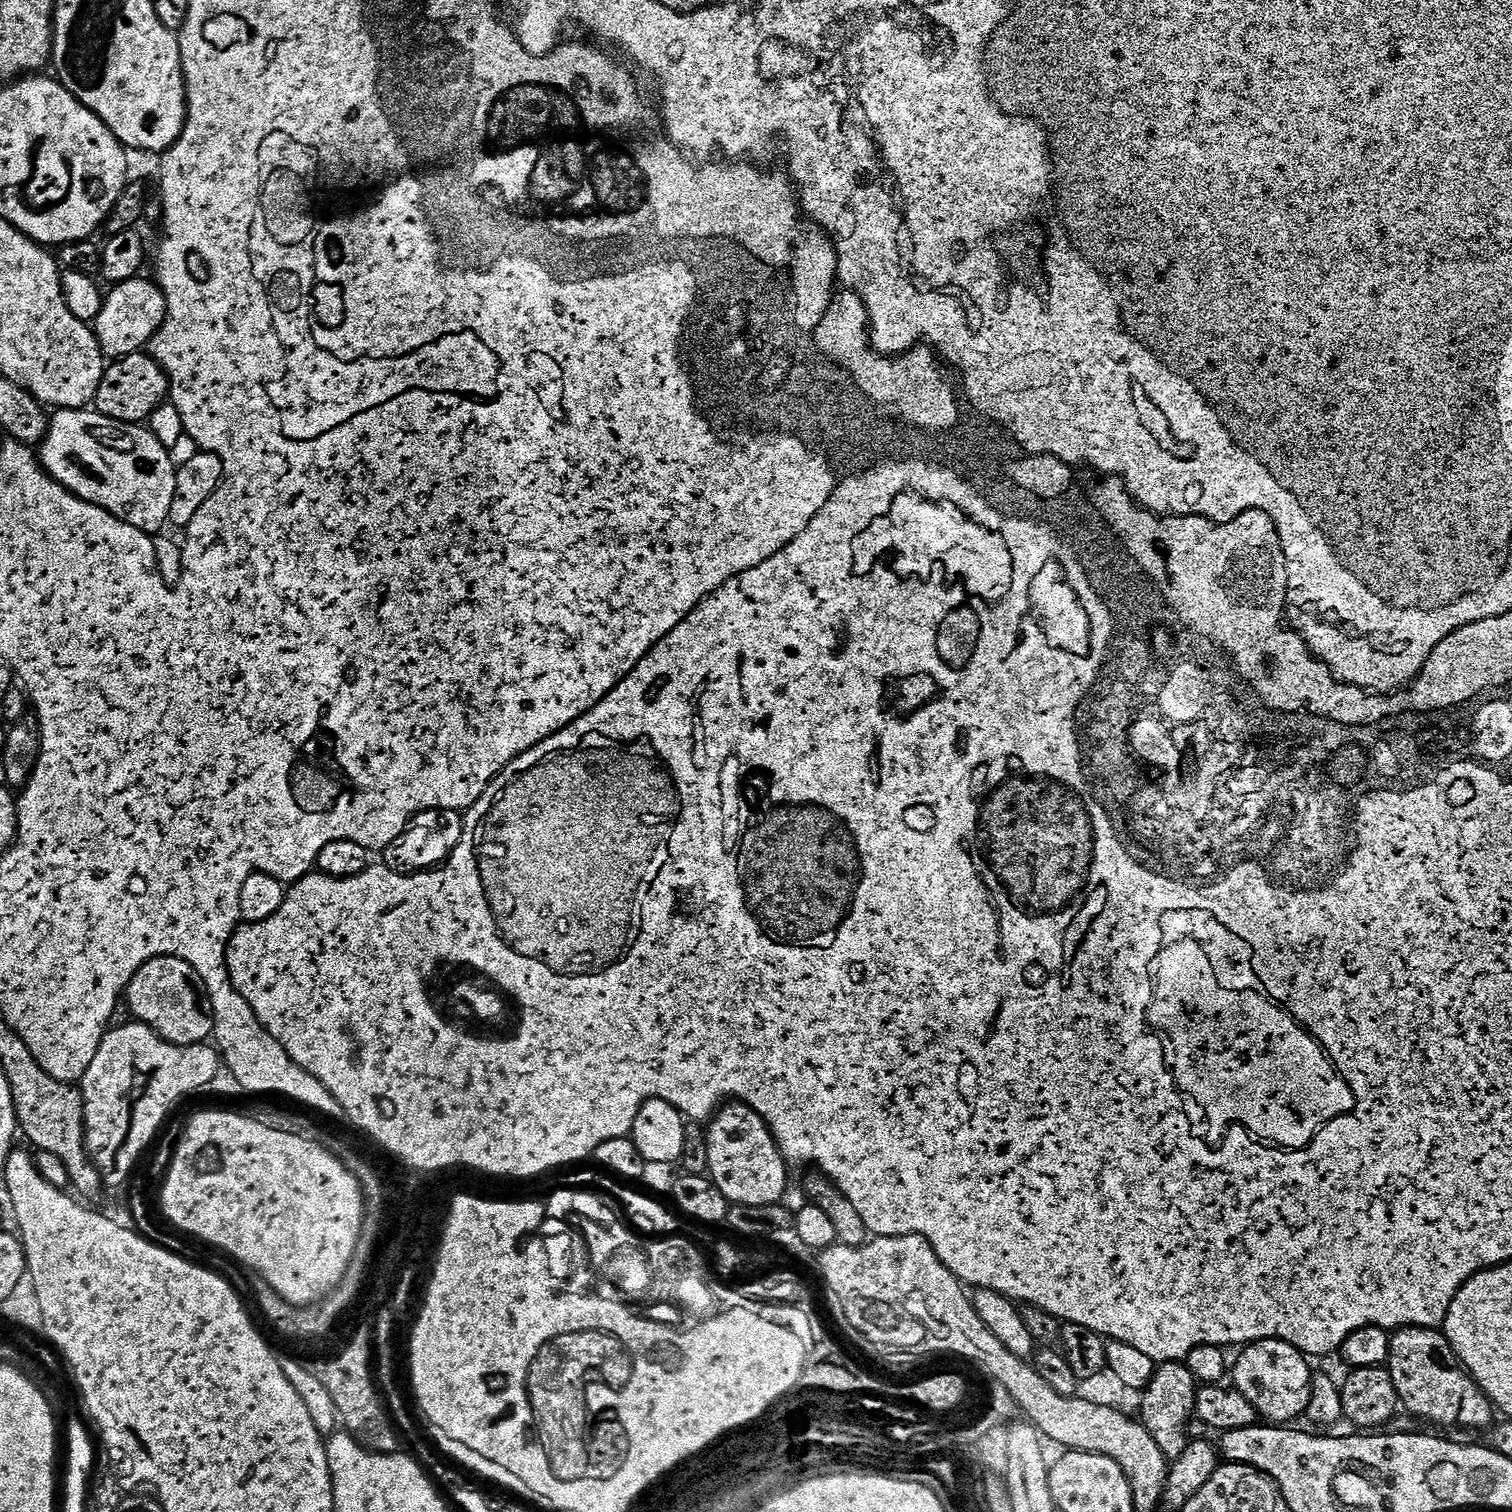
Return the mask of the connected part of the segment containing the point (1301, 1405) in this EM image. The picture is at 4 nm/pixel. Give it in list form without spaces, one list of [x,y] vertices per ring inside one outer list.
[[[1262,1339],[1259,1340],[1256,1343],[1252,1343],[1250,1345],[1245,1345],[1239,1352],[1241,1352],[1237,1362],[1233,1363],[1232,1366],[1232,1375],[1234,1374],[1234,1380],[1232,1380],[1233,1385],[1239,1390],[1240,1393],[1244,1394],[1246,1398],[1249,1398],[1250,1402],[1254,1407],[1256,1408],[1257,1413],[1264,1419],[1264,1417],[1270,1419],[1267,1421],[1276,1423],[1276,1424],[1288,1424],[1291,1422],[1294,1422],[1292,1420],[1304,1416],[1307,1413],[1308,1407],[1311,1402],[1311,1396],[1312,1396],[1312,1382],[1313,1382],[1313,1371],[1310,1372],[1310,1366],[1311,1364],[1309,1362],[1309,1359],[1304,1355],[1304,1353],[1297,1350],[1295,1346],[1293,1346],[1290,1343],[1287,1343],[1284,1340],[1280,1339]]]

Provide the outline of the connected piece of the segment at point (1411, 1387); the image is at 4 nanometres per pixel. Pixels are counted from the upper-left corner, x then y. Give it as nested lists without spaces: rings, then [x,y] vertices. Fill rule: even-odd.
[[[1409,1326],[1395,1329],[1391,1337],[1386,1369],[1393,1378],[1399,1403],[1404,1408],[1408,1407],[1416,1416],[1444,1416],[1460,1408],[1460,1422],[1466,1428],[1487,1429],[1493,1423],[1492,1401],[1460,1363],[1443,1331]]]

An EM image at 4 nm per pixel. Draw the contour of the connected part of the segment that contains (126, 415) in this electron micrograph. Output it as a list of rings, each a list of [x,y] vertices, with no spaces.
[[[135,352],[113,359],[105,367],[102,386],[96,395],[94,408],[106,418],[114,418],[123,424],[143,425],[169,396],[170,381],[164,367],[152,355]]]

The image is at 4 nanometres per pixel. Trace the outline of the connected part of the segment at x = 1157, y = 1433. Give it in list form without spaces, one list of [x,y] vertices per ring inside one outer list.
[[[1163,1361],[1154,1372],[1148,1387],[1142,1392],[1140,1421],[1151,1434],[1165,1457],[1173,1462],[1186,1450],[1188,1421],[1195,1415],[1198,1381],[1181,1361]]]

